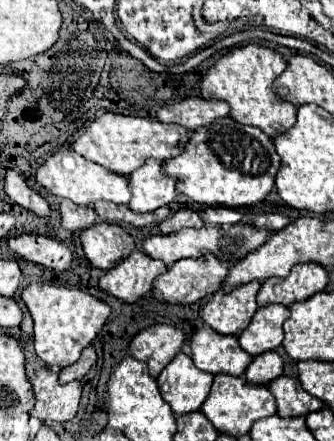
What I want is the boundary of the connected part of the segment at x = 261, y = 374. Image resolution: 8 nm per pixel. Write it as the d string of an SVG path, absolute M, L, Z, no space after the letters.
M266 351L266 353L254 357L254 361L248 365L244 375L250 383L268 385L272 379L280 377L282 373L284 373L282 357L276 351Z

